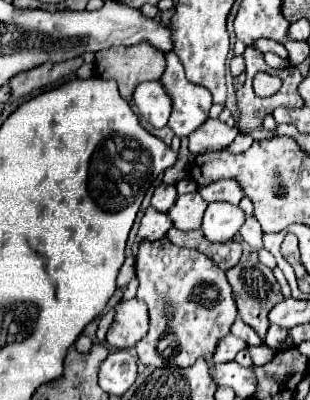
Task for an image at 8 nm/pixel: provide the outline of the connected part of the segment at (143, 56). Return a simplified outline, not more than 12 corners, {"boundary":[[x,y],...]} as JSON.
{"boundary":[[153,47],[97,53],[95,75],[115,79],[131,103],[141,81],[159,79],[165,55]]}

